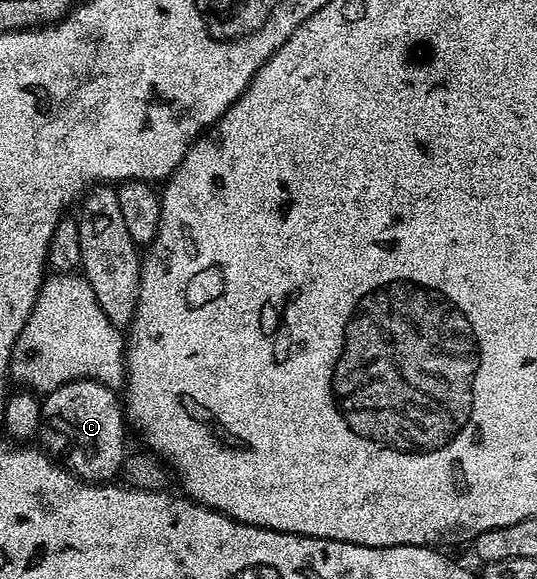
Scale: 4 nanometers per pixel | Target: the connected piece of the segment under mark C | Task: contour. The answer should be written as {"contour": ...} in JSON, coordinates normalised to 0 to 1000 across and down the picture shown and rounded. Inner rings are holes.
{"contour":[[[156,655],[121,661],[78,687],[78,732],[71,741],[71,760],[80,760],[78,774],[97,789],[115,793],[123,808],[153,831],[199,834],[220,810],[223,815],[231,808],[240,782],[240,741],[233,732],[233,706],[223,680],[220,686],[214,679],[220,677],[205,665]]]}

